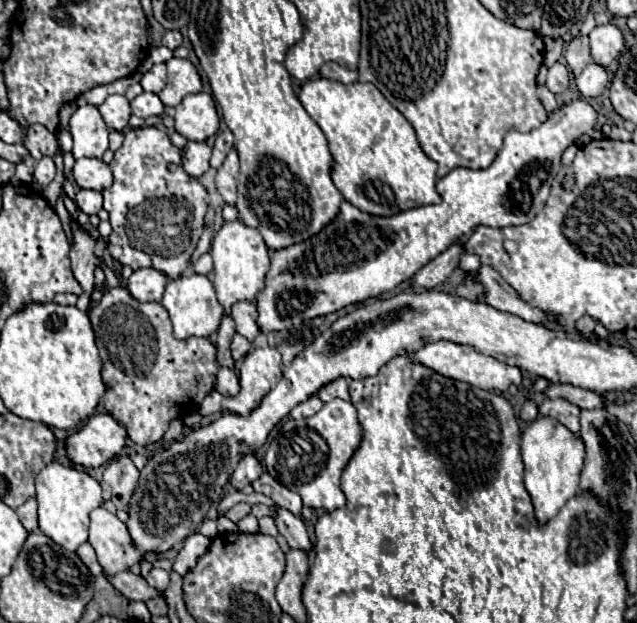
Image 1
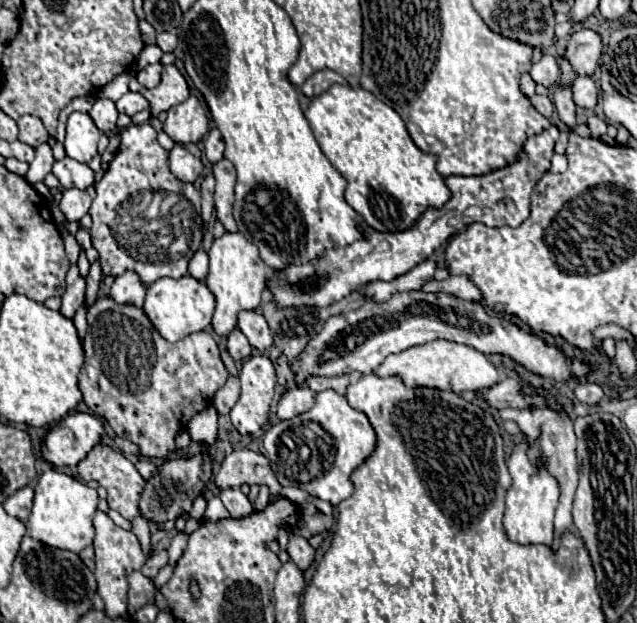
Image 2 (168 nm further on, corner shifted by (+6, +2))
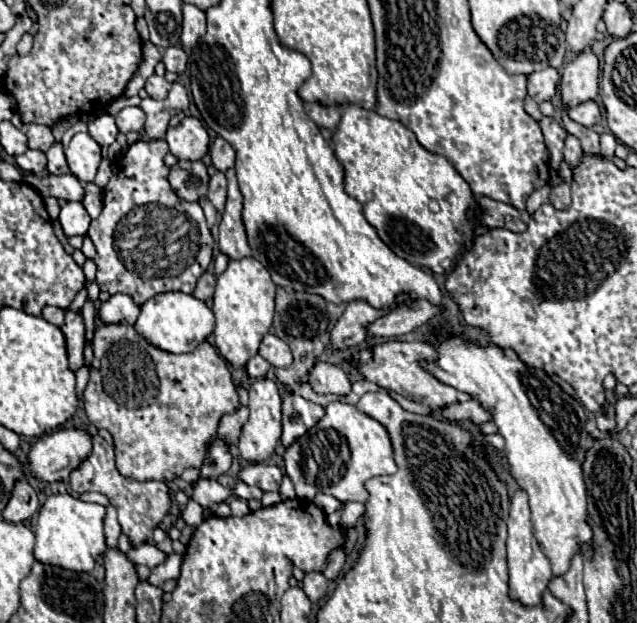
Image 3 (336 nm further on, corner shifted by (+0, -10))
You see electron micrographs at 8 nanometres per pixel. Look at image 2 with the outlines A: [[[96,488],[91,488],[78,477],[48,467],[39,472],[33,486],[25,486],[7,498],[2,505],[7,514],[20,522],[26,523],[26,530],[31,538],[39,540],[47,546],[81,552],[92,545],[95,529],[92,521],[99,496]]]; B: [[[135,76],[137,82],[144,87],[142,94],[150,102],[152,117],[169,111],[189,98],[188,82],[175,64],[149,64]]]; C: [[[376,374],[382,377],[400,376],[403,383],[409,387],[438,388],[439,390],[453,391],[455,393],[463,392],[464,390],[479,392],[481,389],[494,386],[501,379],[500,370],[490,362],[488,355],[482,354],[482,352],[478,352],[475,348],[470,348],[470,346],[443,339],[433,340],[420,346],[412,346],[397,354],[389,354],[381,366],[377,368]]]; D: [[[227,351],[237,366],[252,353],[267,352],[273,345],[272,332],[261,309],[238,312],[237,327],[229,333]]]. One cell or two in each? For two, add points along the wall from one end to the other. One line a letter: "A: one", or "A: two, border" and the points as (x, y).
A: two, border (33, 486), (32, 506), (26, 522)
B: two, border (162, 65), (158, 84), (144, 89)
C: one
D: two, border (236, 328), (246, 338), (253, 351)

